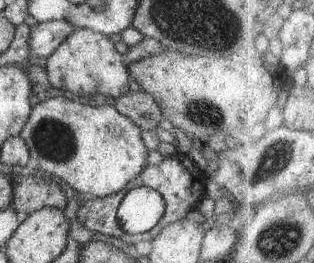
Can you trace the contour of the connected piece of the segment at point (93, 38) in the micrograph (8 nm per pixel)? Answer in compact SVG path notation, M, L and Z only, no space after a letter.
M82 28L72 31L45 63L48 81L60 89L70 91L82 99L104 99L120 97L130 89L130 77L122 55L107 35Z

